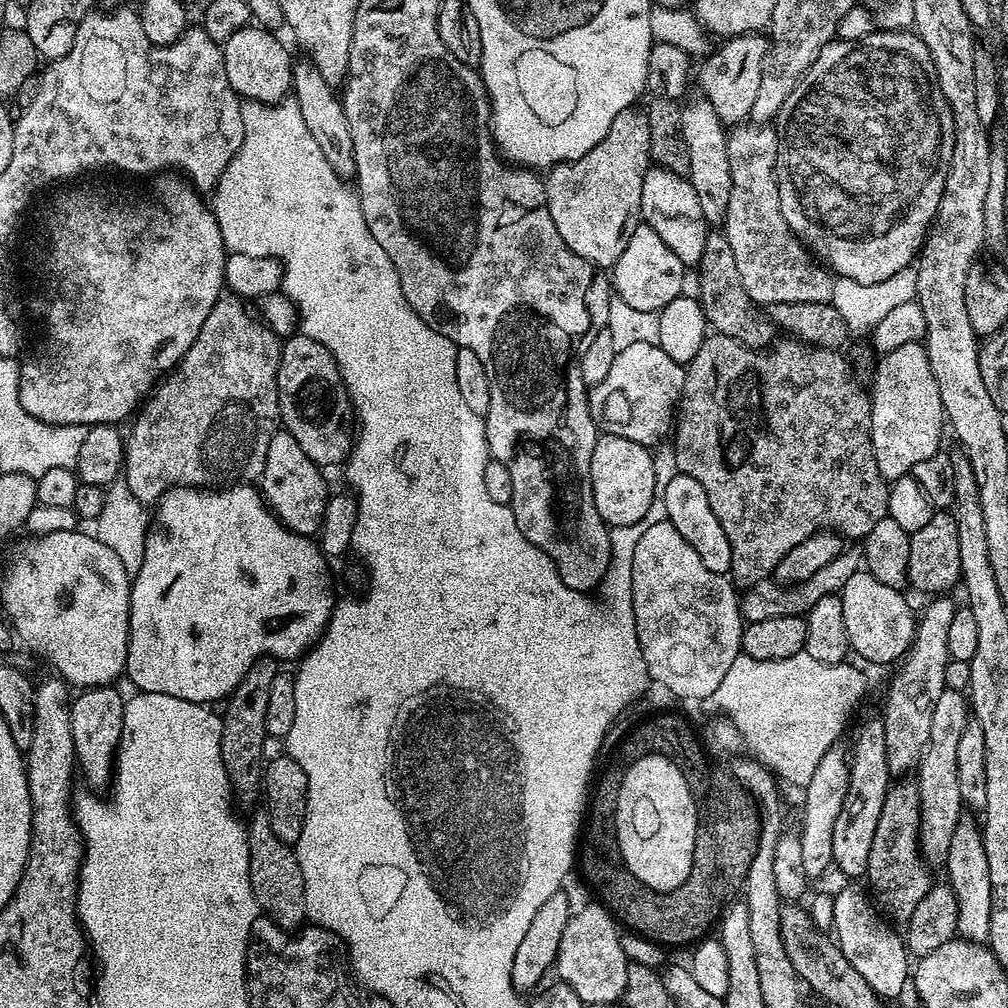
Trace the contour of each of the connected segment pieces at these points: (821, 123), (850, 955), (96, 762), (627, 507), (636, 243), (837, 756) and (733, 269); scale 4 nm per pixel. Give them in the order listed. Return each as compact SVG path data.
M873 30L855 42L839 38L831 40L820 51L816 61L804 71L786 102L782 102L782 110L776 115L774 127L778 138L778 202L782 206L782 218L786 218L796 239L807 245L837 277L845 276L854 282L873 284L905 271L917 259L920 249L924 247L924 238L933 227L938 202L946 186L946 170L952 157L952 139L956 133L952 111L936 81L932 55L915 31Z
M844 888L840 893L836 892L833 895L834 939L839 944L842 954L846 954L850 966L854 966L854 970L858 970L862 978L866 978L869 988L877 996L896 996L910 984L910 953L906 947L906 940L901 933L899 936L891 928L893 925L881 915L869 893L861 888Z
M105 686L103 688L86 688L79 693L80 697L73 699L70 704L70 718L72 719L72 737L74 738L74 750L76 751L76 762L79 775L84 775L84 780L89 789L107 789L114 780L114 765L116 763L116 750L120 747L122 738L122 722L124 721L125 697L120 696L116 686Z
M600 434L596 437L594 454L590 458L590 482L594 494L594 506L605 524L612 528L630 526L634 522L645 519L652 508L652 499L657 499L658 484L656 488L656 464L647 447L638 442L630 442L630 438Z
M641 222L632 231L618 262L612 265L610 283L615 295L635 310L659 313L685 291L684 272L686 265L674 254L674 250L670 250L670 246L654 234L650 225Z
M840 744L831 748L822 756L816 771L804 787L804 806L802 808L802 828L798 830L800 849L802 850L803 869L810 880L822 875L826 868L830 868L833 858L834 823L844 805L845 790L848 788L849 770L851 768L848 752Z
M709 231L706 238L706 250L702 250L702 258L698 265L700 281L695 291L698 293L700 309L704 312L709 329L713 333L729 336L739 340L747 348L764 350L769 347L770 340L764 337L764 332L756 328L760 324L757 305L752 303L746 286L742 286L742 274L738 274L738 262L734 262L734 250L730 250L730 242L723 231Z

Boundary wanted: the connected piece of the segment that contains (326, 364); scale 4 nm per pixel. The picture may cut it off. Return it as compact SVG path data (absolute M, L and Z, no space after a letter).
M293 334L283 341L278 366L278 402L280 403L280 424L283 431L298 438L298 446L315 464L343 465L352 451L354 432L344 419L353 411L352 400L336 360L314 338Z

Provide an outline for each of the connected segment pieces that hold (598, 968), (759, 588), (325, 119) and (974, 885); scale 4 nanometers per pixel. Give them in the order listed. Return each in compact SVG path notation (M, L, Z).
M600 902L577 907L562 930L554 972L563 983L569 984L578 994L581 1005L612 1004L624 994L630 961L620 945L621 929L610 911Z
M845 547L838 553L833 560L826 562L818 574L814 574L806 583L799 585L795 590L789 590L785 585L769 578L758 582L754 586L748 586L743 589L740 599L740 615L748 624L762 622L766 618L775 616L804 616L822 598L837 595L850 582L854 573L861 571L862 552L859 547Z
M297 59L292 65L292 92L302 119L306 122L306 130L310 130L310 138L318 142L322 154L330 166L341 178L355 177L354 142L350 142L350 126L346 122L346 114L337 89L318 74L316 65L311 59Z
M961 818L954 830L954 838L950 838L950 850L946 861L948 876L946 883L954 890L958 902L958 922L956 931L963 939L973 942L987 941L990 930L990 906L992 905L992 887L990 886L990 862L986 862L986 850L984 849L984 838L981 829L968 818Z

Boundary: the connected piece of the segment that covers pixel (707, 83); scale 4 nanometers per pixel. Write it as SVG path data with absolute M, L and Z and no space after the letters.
M736 34L725 39L720 49L713 51L700 68L700 88L711 102L721 124L738 126L752 115L754 98L758 98L758 86L762 82L762 62L770 47L760 34Z

